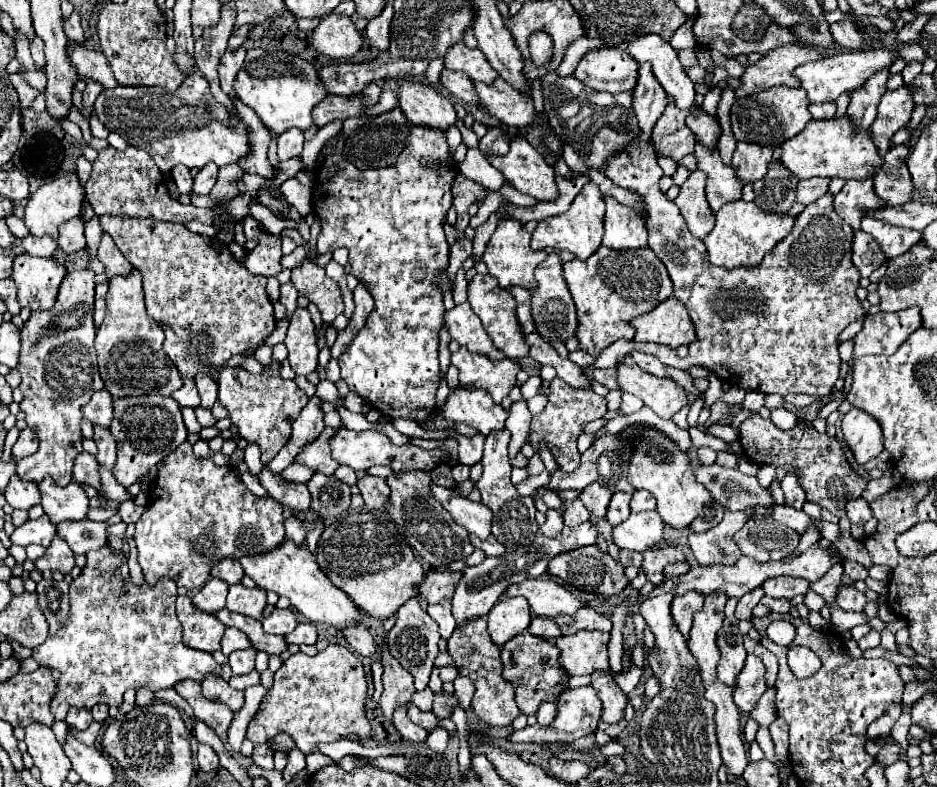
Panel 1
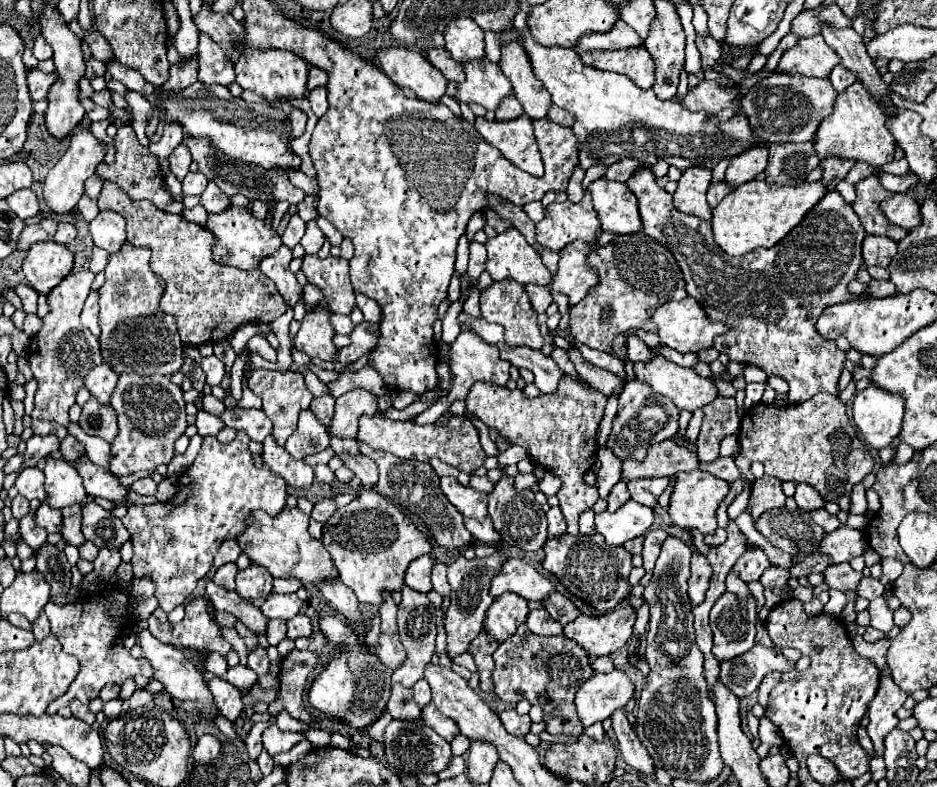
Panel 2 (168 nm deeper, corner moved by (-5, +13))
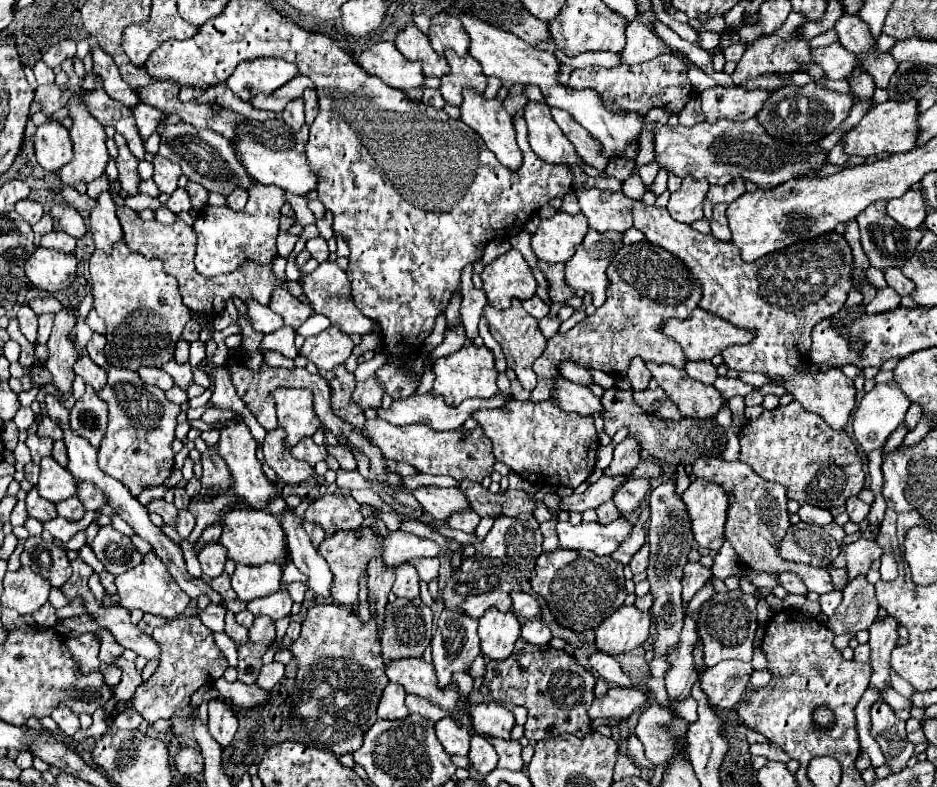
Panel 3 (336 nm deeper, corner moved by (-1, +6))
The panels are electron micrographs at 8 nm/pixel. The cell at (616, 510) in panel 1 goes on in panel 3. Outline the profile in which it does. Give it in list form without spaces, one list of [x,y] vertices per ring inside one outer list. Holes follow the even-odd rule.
[[[611,501],[601,503],[601,507],[597,507],[595,511],[597,511],[597,521],[599,521],[599,523],[603,523],[603,525],[613,523],[613,521],[617,521],[617,519],[621,517],[621,513],[617,511],[617,507],[613,507],[613,503],[611,503]]]

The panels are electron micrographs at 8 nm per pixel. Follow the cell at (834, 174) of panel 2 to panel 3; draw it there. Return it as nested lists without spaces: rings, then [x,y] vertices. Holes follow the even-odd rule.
[[[839,141],[839,143],[831,149],[831,153],[829,153],[829,161],[831,161],[833,165],[843,165],[843,167],[853,167],[853,165],[861,165],[861,163],[865,163],[863,157],[849,157],[849,155],[845,153],[843,141]]]

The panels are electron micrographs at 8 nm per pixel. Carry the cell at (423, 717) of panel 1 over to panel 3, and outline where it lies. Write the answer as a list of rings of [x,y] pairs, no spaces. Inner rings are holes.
[[[445,717],[437,721],[437,737],[449,755],[467,755],[471,733],[455,719]]]

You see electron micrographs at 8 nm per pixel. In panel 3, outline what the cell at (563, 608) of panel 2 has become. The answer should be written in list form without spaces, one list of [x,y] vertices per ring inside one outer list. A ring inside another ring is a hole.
[[[511,591],[511,601],[513,601],[513,613],[517,617],[533,619],[535,615],[539,615],[539,603],[533,595],[527,595],[523,591]]]

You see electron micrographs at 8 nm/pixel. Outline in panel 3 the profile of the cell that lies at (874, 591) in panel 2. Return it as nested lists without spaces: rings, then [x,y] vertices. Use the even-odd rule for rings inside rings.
[[[857,575],[843,593],[843,601],[837,607],[835,615],[829,617],[827,625],[831,625],[835,635],[855,635],[867,629],[877,617],[879,603],[875,599],[875,587],[867,583],[866,575]]]

